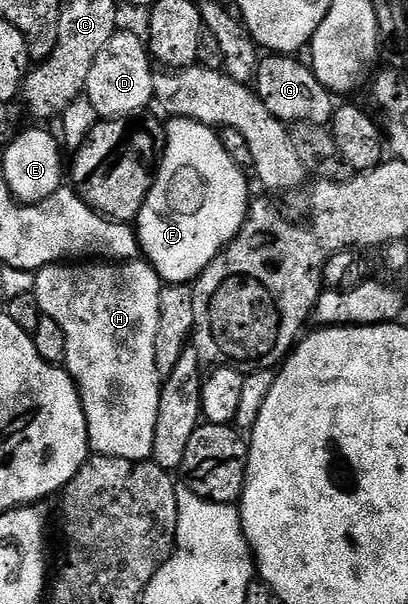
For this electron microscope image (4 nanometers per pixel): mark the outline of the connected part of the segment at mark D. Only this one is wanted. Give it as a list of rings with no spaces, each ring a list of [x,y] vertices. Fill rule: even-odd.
[[[117,30],[116,34],[106,41],[102,53],[94,60],[90,77],[86,77],[84,95],[88,97],[101,120],[127,120],[128,115],[136,115],[148,106],[153,106],[154,96],[154,60],[149,52],[147,42],[132,31]]]

